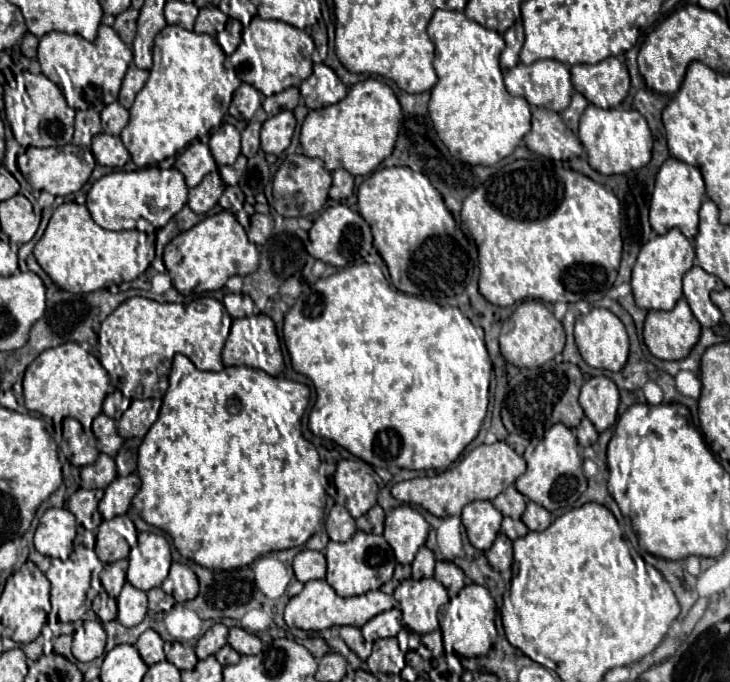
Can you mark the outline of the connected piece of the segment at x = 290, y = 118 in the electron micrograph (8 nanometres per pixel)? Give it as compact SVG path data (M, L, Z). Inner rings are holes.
M283 110L283 112L275 114L273 118L267 118L261 128L261 148L267 154L279 156L291 144L295 126L297 126L297 120L295 120L293 112L289 112L289 110Z

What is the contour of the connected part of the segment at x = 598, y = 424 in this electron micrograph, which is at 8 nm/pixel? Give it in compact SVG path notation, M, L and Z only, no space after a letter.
M607 376L589 378L579 396L581 408L585 416L593 422L597 432L611 428L617 420L617 406L619 406L619 390L613 380Z

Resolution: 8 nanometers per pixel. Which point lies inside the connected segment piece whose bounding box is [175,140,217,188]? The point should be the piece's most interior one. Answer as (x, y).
(196, 162)

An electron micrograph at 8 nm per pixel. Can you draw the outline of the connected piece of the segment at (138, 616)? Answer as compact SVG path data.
M127 582L121 594L117 596L117 606L119 606L119 614L117 614L119 622L123 626L135 626L147 614L147 594Z

